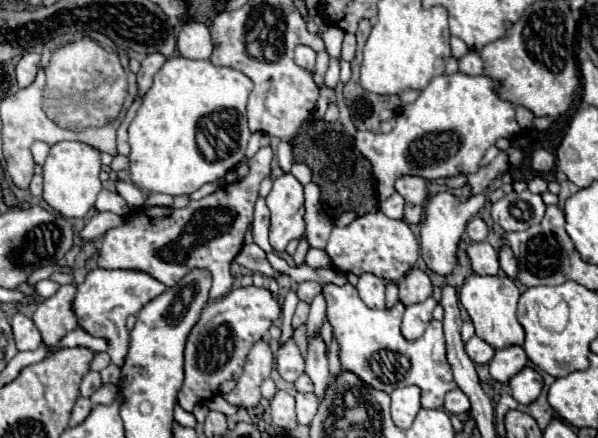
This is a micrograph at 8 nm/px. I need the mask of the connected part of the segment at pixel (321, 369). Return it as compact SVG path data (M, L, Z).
M315 335L309 339L309 349L305 357L305 373L311 377L315 385L315 395L321 399L327 389L327 381L331 381L329 363L327 363L327 347L321 335Z

